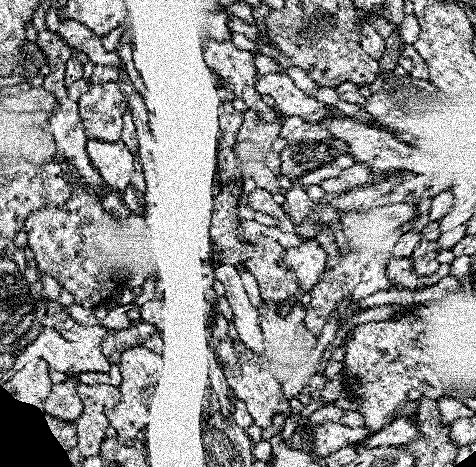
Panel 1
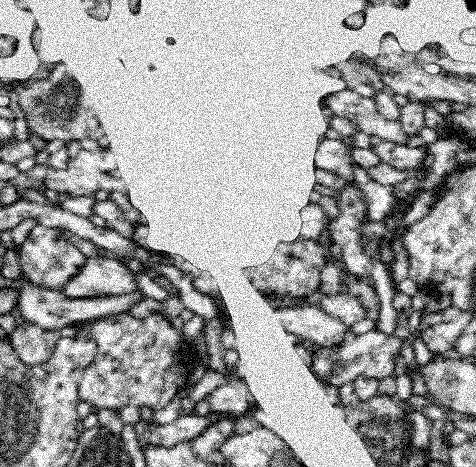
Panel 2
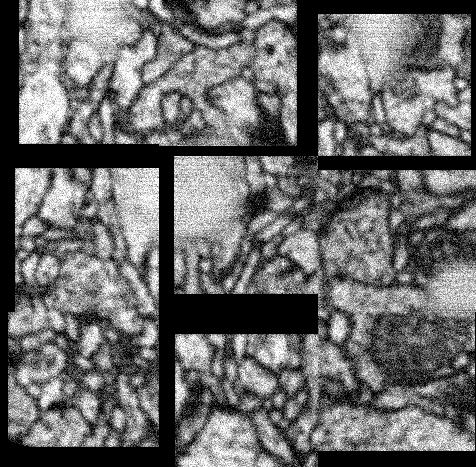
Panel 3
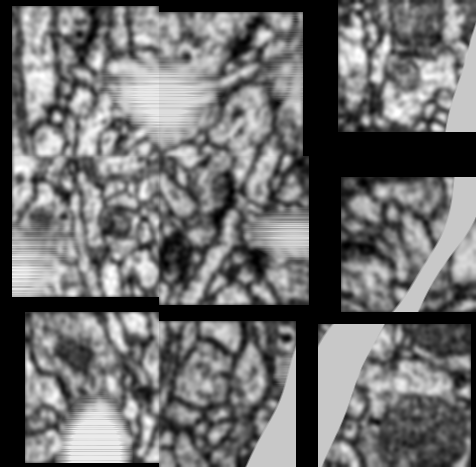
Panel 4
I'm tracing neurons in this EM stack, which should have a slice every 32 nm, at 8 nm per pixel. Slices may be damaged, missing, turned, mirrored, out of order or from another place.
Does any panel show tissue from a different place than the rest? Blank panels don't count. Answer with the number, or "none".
none

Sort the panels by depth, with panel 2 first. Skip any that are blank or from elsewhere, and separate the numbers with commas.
2, 1, 4, 3

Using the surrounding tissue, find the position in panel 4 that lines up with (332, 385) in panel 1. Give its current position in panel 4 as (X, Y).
(256, 43)

